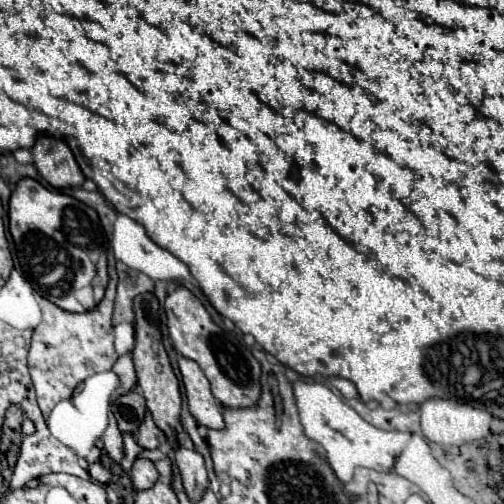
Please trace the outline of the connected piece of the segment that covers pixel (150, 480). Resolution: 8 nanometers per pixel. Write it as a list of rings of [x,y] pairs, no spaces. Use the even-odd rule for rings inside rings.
[[[137,458],[131,470],[131,482],[137,490],[147,490],[151,488],[155,482],[159,480],[159,474],[153,466],[153,462],[145,460],[145,458]]]

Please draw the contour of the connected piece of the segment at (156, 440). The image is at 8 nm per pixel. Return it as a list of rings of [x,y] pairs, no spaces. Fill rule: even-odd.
[[[147,412],[143,424],[139,426],[139,432],[137,432],[137,444],[145,450],[155,450],[155,448],[163,446],[165,442],[167,442],[165,434],[161,434],[161,430],[157,430],[153,418],[149,418],[149,412]]]

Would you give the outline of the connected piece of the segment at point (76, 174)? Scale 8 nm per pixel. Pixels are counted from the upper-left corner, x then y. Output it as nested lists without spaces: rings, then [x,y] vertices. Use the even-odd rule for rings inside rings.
[[[39,136],[31,148],[37,172],[53,188],[79,188],[85,182],[81,168],[75,162],[69,146],[53,136]]]

